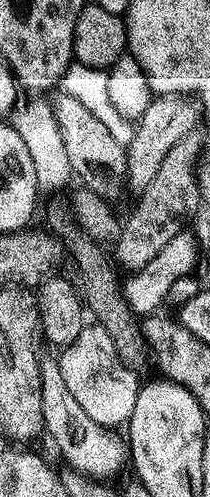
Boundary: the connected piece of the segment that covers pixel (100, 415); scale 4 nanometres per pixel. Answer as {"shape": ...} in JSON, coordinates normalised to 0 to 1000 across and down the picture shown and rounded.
{"shape":[[[467,652],[400,654],[386,676],[295,698],[286,712],[300,714],[276,714],[271,726],[290,765],[310,765],[310,781],[329,781],[348,805],[405,821],[405,837],[514,861],[581,859],[624,839],[633,813],[652,813],[671,763],[571,724],[519,668]]]}

